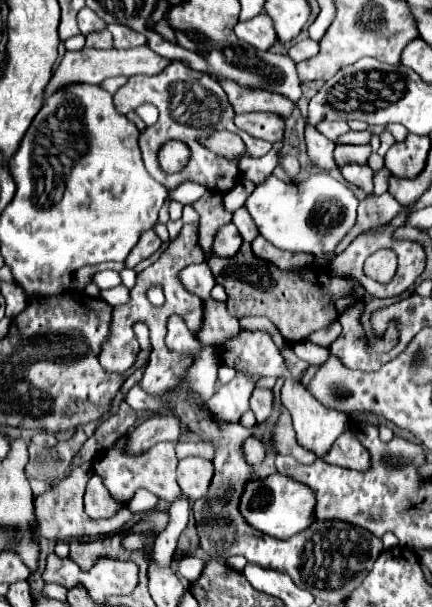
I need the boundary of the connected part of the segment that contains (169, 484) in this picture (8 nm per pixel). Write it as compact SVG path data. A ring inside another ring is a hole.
M122 436L94 458L92 470L94 474L102 476L102 482L108 488L108 492L122 504L127 505L140 488L156 494L160 500L178 500L178 496L182 496L182 490L176 482L176 444L178 442L160 442L148 452L130 454L126 450L126 436Z

